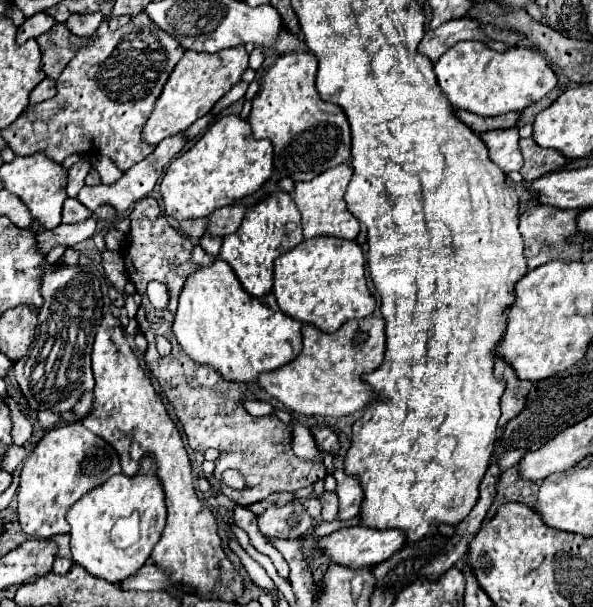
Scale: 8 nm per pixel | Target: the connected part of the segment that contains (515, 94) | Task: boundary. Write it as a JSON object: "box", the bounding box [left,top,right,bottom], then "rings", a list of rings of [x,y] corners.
{"box":[434,40,558,116],"rings":[[[466,40],[452,46],[434,64],[434,72],[442,92],[454,108],[468,110],[478,116],[500,116],[512,110],[524,110],[558,84],[554,70],[546,64],[538,50],[514,46],[506,52],[496,52],[476,40]]]}

